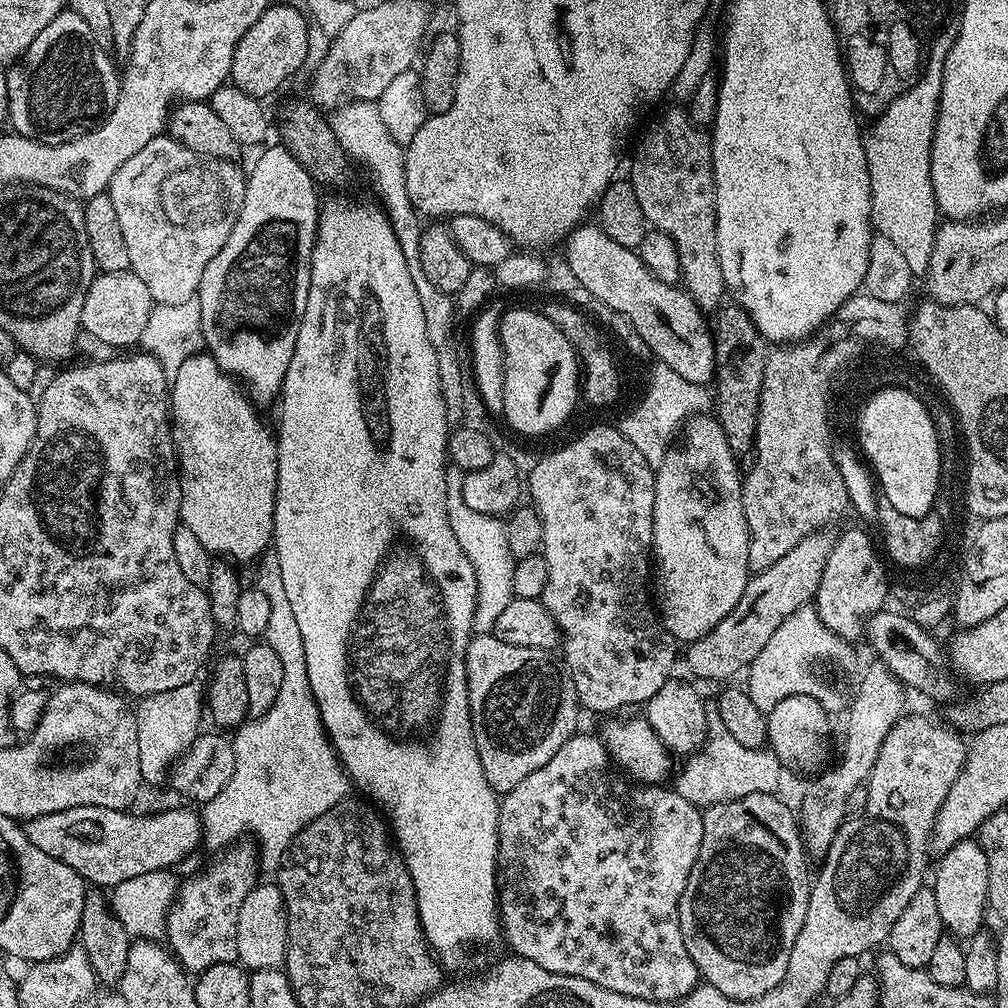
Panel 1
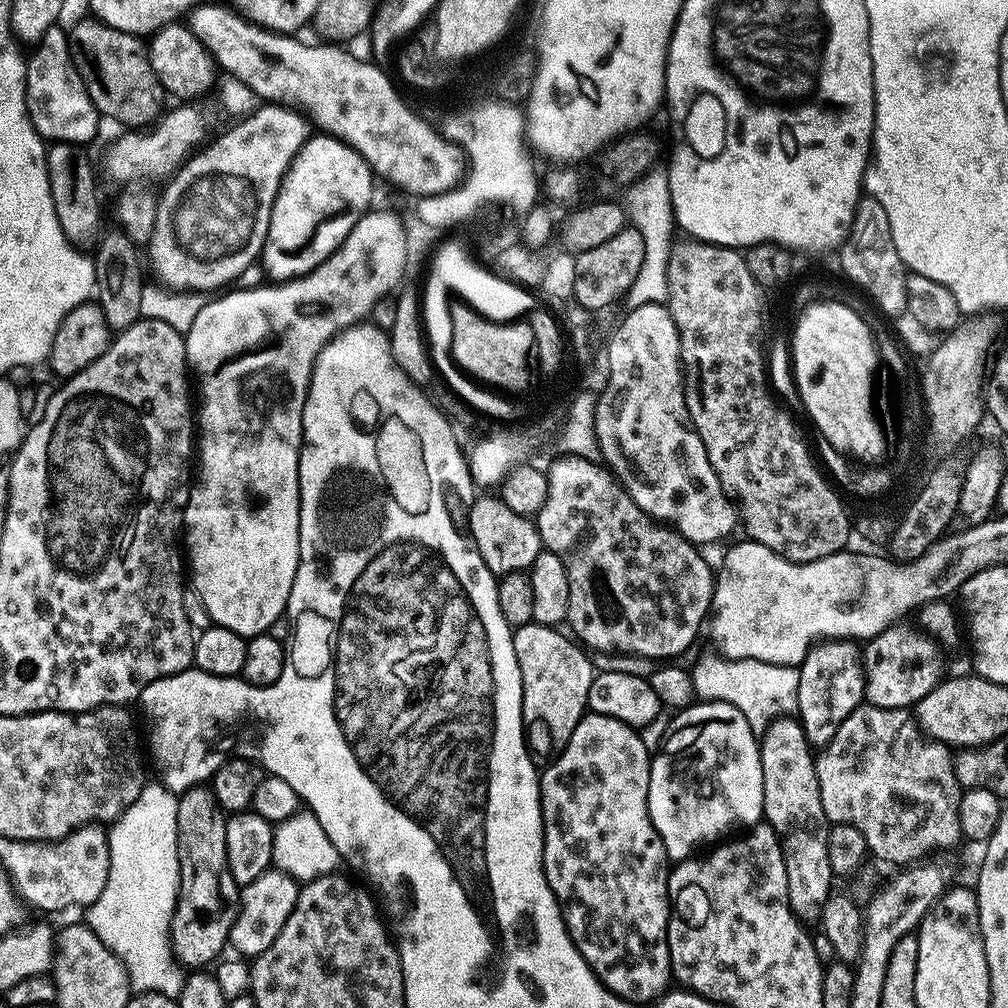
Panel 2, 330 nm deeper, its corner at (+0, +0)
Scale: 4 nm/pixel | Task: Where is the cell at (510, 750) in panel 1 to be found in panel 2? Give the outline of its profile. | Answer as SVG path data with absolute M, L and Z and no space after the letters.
M523 624L512 633L514 654L518 658L518 670L522 674L522 714L524 715L524 738L528 741L528 751L533 757L548 756L555 758L570 742L574 726L586 714L590 682L594 675L589 653L571 635L560 633L559 627L547 628L544 624Z

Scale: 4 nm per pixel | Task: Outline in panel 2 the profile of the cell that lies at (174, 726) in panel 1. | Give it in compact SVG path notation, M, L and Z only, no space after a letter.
M148 782L145 783L142 794L138 794L138 798L134 798L132 805L121 816L116 817L108 832L108 877L106 878L106 886L102 886L102 894L98 894L96 901L87 905L86 908L86 913L88 912L88 917L86 917L88 928L94 930L94 934L98 934L98 938L102 938L102 942L106 947L122 962L122 966L128 975L129 985L137 993L157 992L163 996L171 996L173 998L179 997L186 975L185 969L180 961L176 959L176 953L172 950L172 915L176 909L176 897L180 895L180 867L178 866L178 846L176 845L177 799L177 793L171 792L163 784Z

